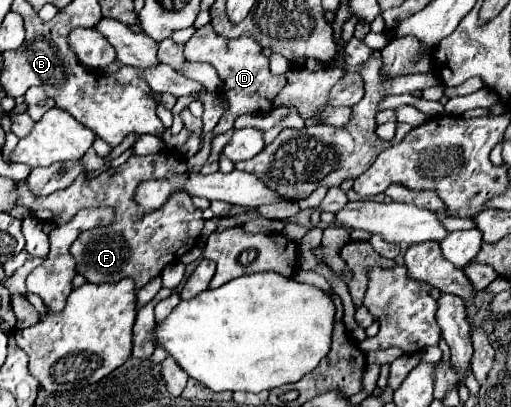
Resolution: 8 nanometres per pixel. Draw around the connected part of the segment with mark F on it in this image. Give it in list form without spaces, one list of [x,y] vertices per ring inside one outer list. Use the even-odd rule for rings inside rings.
[[[150,154],[150,156],[130,156],[122,166],[110,168],[94,178],[88,178],[88,174],[80,174],[68,188],[58,190],[50,196],[36,198],[24,182],[18,182],[18,204],[30,208],[34,216],[42,222],[54,222],[56,226],[62,226],[70,222],[70,218],[86,206],[114,206],[116,208],[116,220],[112,228],[100,228],[86,234],[80,234],[76,242],[72,244],[70,252],[78,262],[78,272],[86,276],[88,282],[102,284],[102,282],[118,282],[122,278],[132,278],[136,282],[136,288],[144,286],[150,278],[158,276],[164,266],[174,264],[182,258],[184,252],[188,252],[196,238],[200,236],[200,230],[204,226],[202,212],[192,204],[192,198],[182,194],[172,194],[170,202],[162,206],[162,210],[154,210],[150,214],[138,216],[138,204],[134,202],[134,190],[140,182],[146,182],[150,178],[174,178],[174,174],[186,172],[186,158],[180,154]]]

